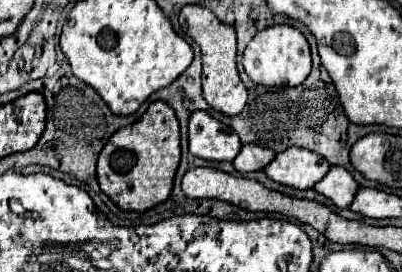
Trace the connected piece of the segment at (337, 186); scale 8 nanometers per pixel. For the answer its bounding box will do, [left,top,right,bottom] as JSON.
[315,167,359,209]

